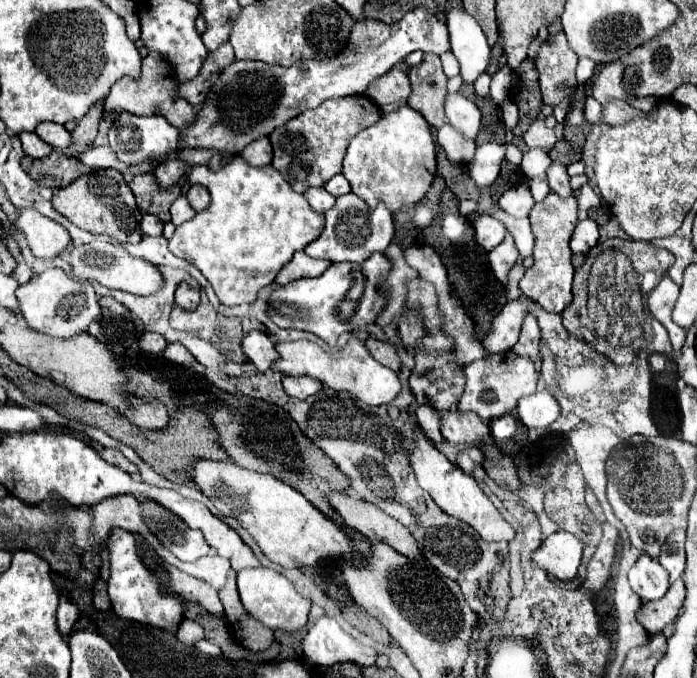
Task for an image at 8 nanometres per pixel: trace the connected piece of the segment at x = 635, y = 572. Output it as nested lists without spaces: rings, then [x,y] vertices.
[[[640,555],[636,565],[628,573],[630,587],[640,595],[642,601],[664,597],[668,591],[668,571],[650,555]]]

